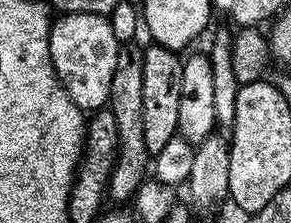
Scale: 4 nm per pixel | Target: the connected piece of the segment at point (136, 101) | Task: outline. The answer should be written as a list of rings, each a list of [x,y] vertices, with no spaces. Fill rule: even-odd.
[[[125,42],[121,44],[119,54],[115,58],[115,74],[111,77],[111,94],[107,111],[115,114],[115,126],[119,126],[117,135],[117,161],[113,167],[113,172],[109,176],[108,199],[132,201],[137,195],[137,187],[141,181],[146,179],[147,169],[151,164],[151,153],[147,150],[147,142],[143,142],[143,58],[145,48],[137,42]]]

